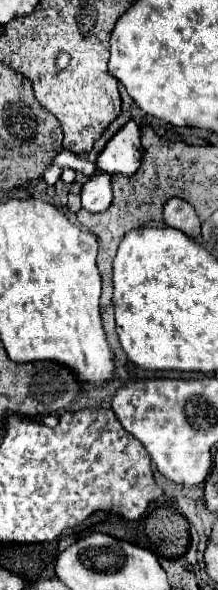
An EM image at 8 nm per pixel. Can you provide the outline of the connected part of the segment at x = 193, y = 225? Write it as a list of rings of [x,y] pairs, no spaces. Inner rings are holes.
[[[169,199],[165,205],[165,223],[173,229],[183,231],[185,235],[189,235],[191,239],[199,237],[201,233],[201,221],[193,209],[193,205],[189,205],[183,199]]]

